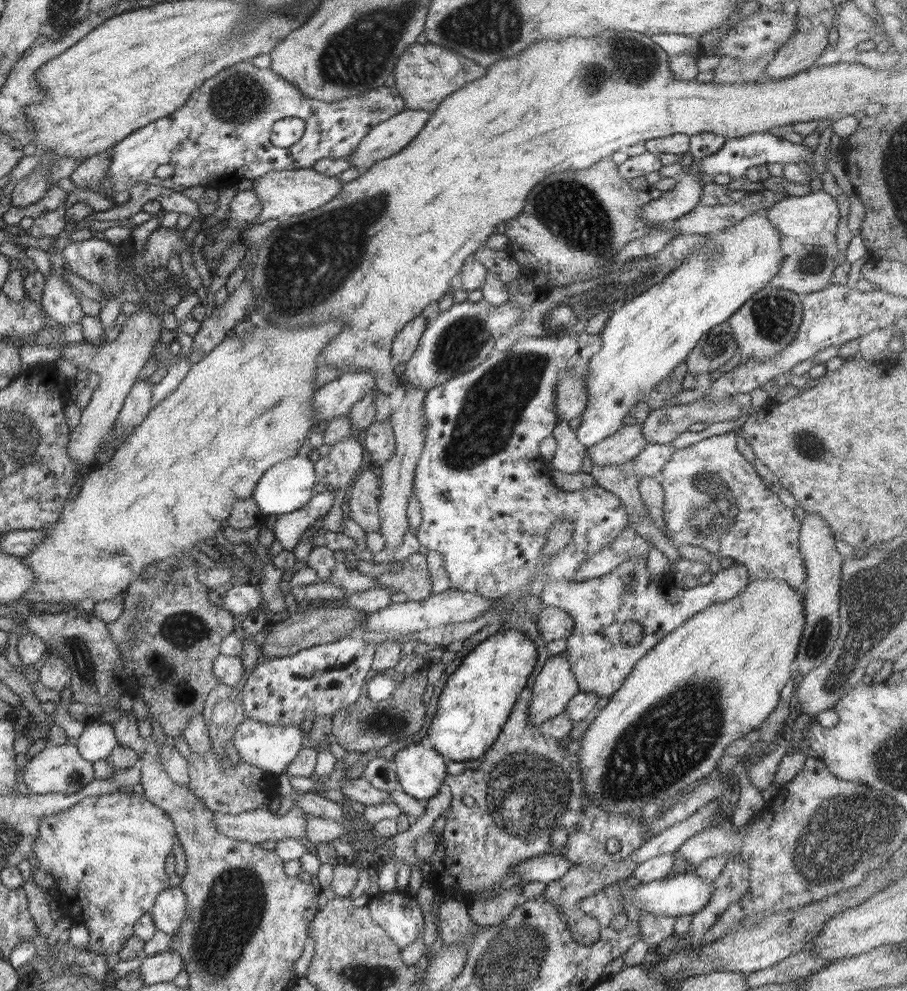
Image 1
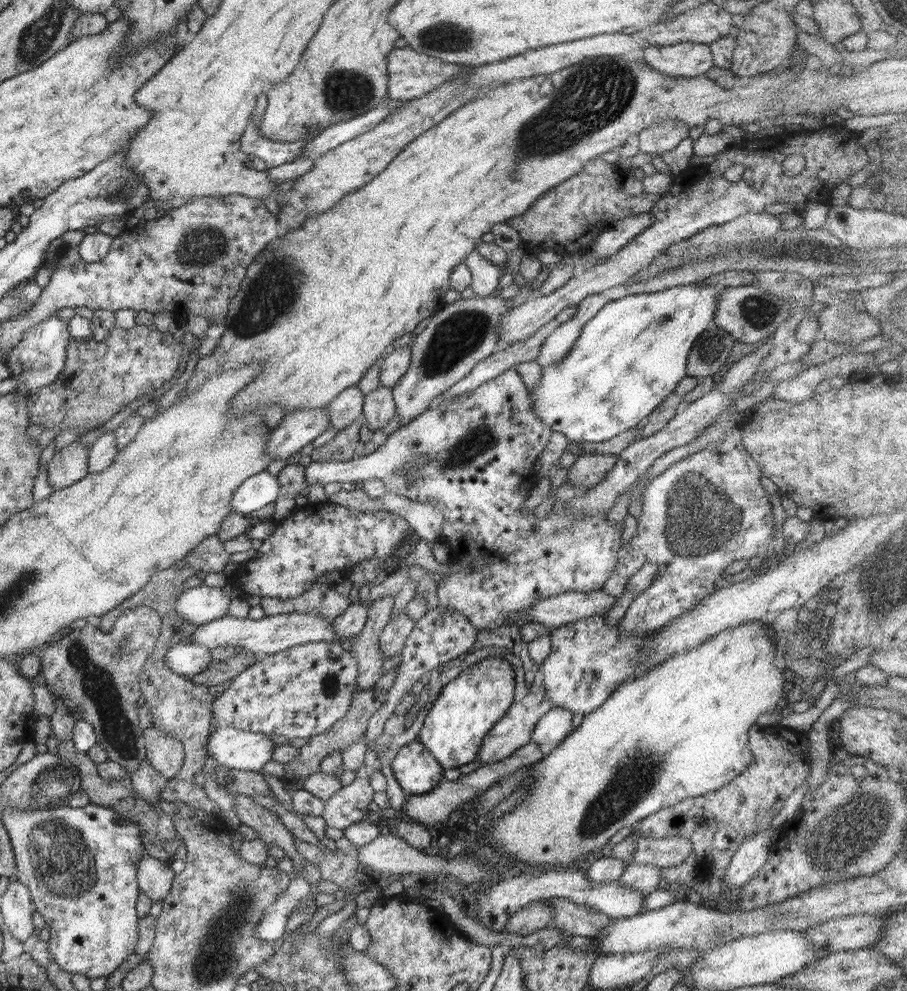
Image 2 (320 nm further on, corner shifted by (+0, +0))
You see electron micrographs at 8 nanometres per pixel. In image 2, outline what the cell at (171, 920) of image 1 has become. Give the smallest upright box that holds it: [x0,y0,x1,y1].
[138,853,175,901]

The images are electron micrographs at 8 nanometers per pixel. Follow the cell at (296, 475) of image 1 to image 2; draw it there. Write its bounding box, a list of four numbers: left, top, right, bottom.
[231,470,280,514]

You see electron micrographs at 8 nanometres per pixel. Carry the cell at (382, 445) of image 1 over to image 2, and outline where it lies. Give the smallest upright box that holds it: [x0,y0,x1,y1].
[362,386,396,432]

